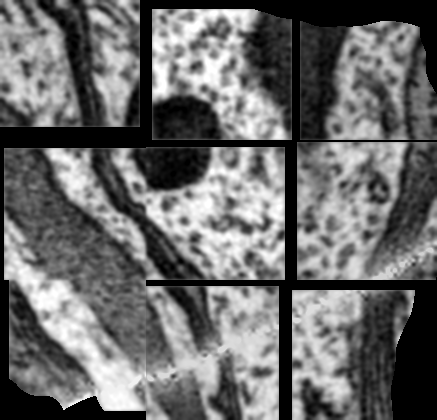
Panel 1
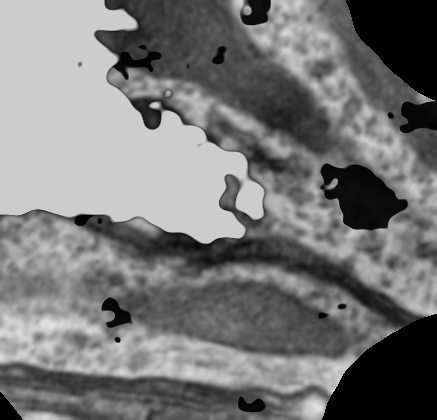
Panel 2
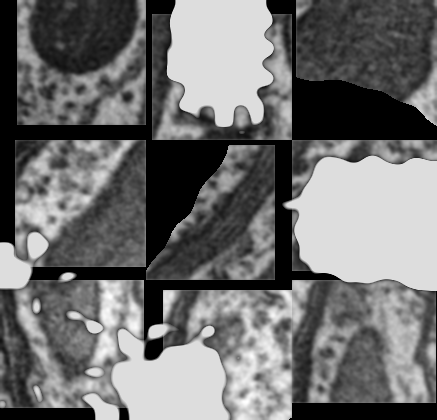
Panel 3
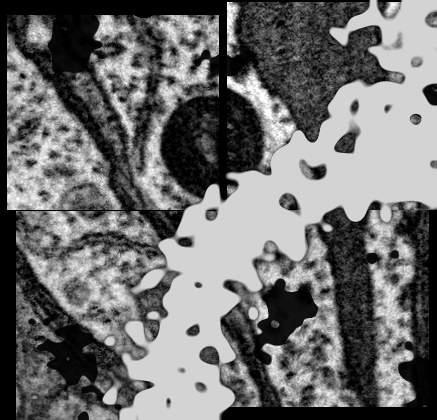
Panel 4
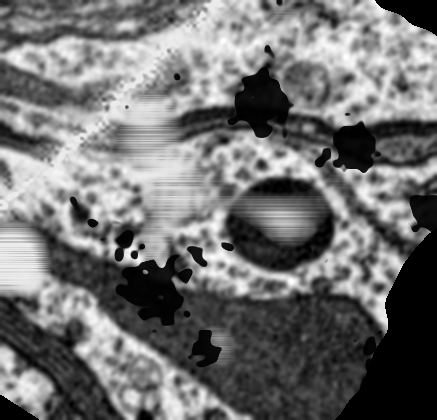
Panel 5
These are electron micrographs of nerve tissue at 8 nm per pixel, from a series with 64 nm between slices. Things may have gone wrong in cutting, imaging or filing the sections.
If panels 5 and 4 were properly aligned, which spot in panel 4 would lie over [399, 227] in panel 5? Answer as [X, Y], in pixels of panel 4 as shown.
[146, 49]

